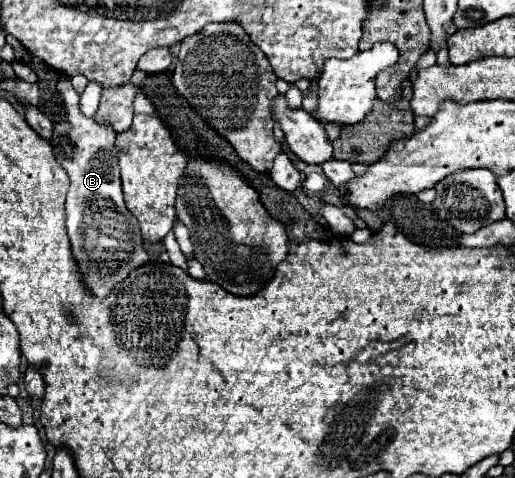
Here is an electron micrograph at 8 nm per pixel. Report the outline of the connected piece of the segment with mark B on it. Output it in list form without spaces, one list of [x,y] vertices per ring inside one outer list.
[[[60,77],[57,89],[68,111],[66,119],[54,125],[50,145],[54,147],[56,161],[66,169],[70,177],[70,189],[66,197],[70,247],[74,261],[78,261],[82,281],[86,281],[90,293],[96,293],[96,297],[108,297],[114,285],[122,283],[128,273],[138,269],[138,265],[150,263],[152,257],[142,245],[138,219],[124,205],[118,157],[114,147],[114,129],[100,125],[92,117],[84,117],[80,113],[80,95],[74,91],[68,77]]]

